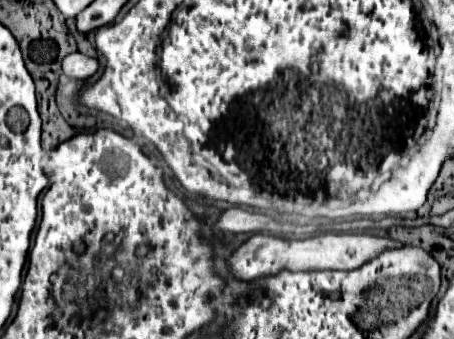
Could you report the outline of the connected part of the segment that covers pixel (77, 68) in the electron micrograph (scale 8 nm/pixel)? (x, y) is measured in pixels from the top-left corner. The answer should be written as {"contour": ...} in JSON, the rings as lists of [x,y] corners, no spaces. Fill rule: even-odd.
{"contour":[[[73,52],[69,56],[63,58],[61,64],[61,74],[69,76],[69,78],[77,78],[77,80],[85,80],[89,76],[93,76],[99,68],[99,62],[95,58],[89,58],[81,52]]]}

